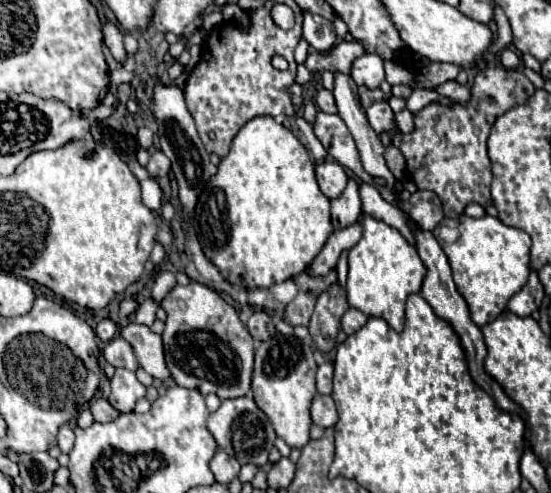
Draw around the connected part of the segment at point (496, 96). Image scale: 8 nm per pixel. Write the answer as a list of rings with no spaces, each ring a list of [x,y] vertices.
[[[487,65],[475,75],[471,99],[465,105],[455,101],[451,105],[433,101],[413,115],[415,129],[411,133],[395,131],[393,145],[405,155],[407,175],[417,189],[429,189],[441,199],[445,217],[455,219],[455,215],[463,215],[463,209],[469,203],[479,203],[483,207],[493,203],[487,137],[499,115],[523,105],[533,93],[533,83],[521,71]]]

